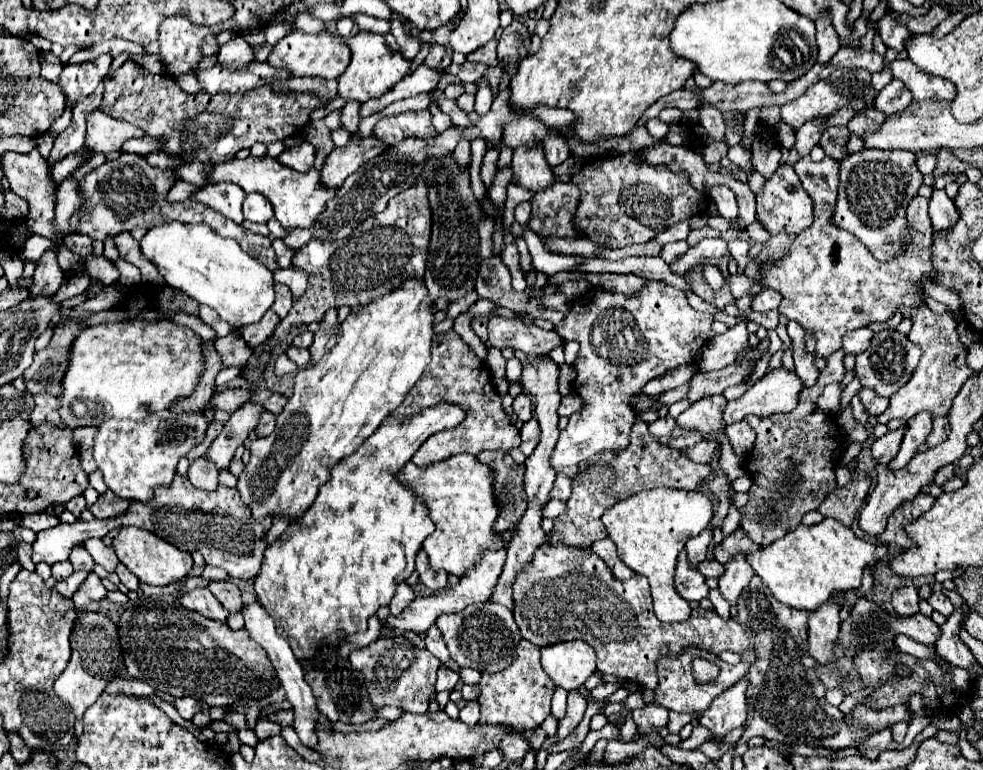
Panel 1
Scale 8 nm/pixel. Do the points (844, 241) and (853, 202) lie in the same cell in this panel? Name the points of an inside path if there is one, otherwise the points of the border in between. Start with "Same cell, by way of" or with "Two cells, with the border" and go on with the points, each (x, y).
Two cells, with the border (840, 164), (840, 185), (833, 217), (834, 222), (840, 228), (844, 228), (844, 230), (856, 236), (878, 260), (886, 261), (891, 259)

